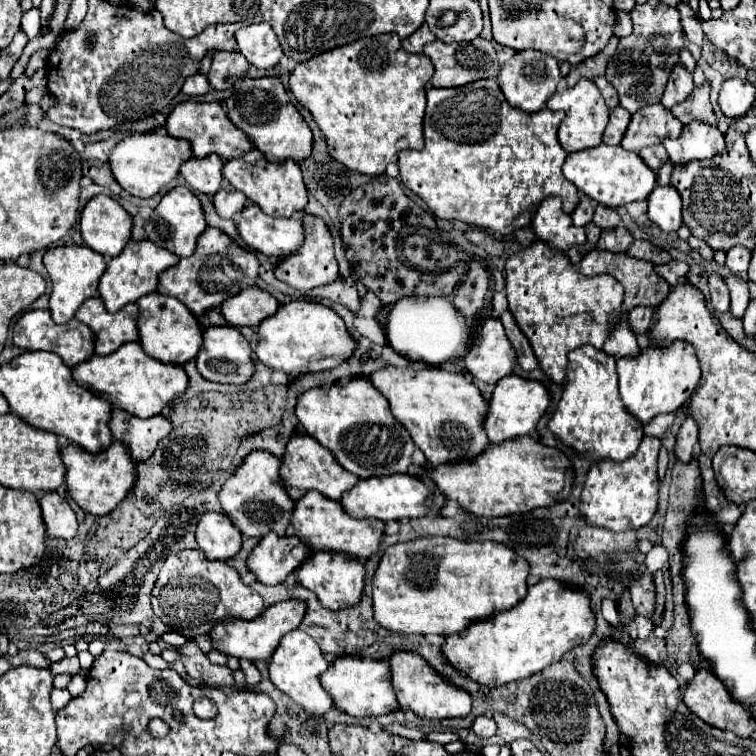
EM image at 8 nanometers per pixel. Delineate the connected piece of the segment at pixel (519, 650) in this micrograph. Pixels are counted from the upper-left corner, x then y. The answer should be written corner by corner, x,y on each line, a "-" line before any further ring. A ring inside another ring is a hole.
539,580
527,588
525,598
511,610
497,612
447,636
441,644
441,654
457,672
463,672
477,684
495,688
529,678
545,666
559,662
575,646
587,642
593,630
595,614
587,594
571,586
561,586
561,582

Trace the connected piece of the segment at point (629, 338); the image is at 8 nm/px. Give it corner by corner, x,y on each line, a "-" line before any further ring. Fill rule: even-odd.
625,314
621,316
621,322
617,322
613,334
607,338
603,350
605,350
605,354
613,356
615,360
619,360
619,358
631,358
631,356
637,356
639,354
637,338
629,330
629,324
627,324

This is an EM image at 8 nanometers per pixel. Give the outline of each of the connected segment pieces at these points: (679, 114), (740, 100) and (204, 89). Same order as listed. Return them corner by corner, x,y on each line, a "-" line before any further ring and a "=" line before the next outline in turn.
705,82
705,84
703,84
701,88
697,88
697,90
693,90
691,96
689,96
685,102
677,104
677,106
671,110
673,116
679,118
681,124
689,124
689,122
693,122
693,120
701,120
701,122
705,122
705,124
715,126
715,124
717,124
717,118
715,118
715,114
713,114
711,102
709,102
709,90
711,90
709,82
=
739,78
725,80
719,90
717,102
727,118
741,118
755,102
755,88
753,84
=
193,74
193,76
189,76
189,78
185,80
185,84
183,84
183,92
185,92
187,96
207,94
209,90
211,90
211,86
209,86
209,82
207,82
207,78
205,78
203,74

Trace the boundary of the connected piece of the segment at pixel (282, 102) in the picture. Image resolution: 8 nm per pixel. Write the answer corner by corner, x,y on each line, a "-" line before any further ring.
277,76
241,80
233,96
227,98
227,114
231,122
243,130
251,138
253,146
271,162
281,162
285,158
301,162
311,154
313,134
299,110
291,104
291,98

